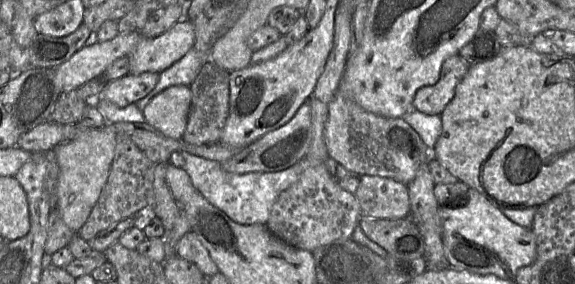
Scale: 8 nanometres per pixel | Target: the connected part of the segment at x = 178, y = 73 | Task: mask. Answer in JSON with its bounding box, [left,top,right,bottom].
[136,47,206,112]

